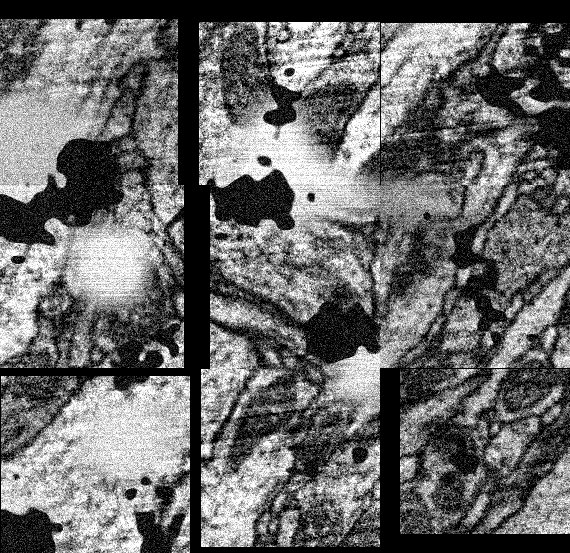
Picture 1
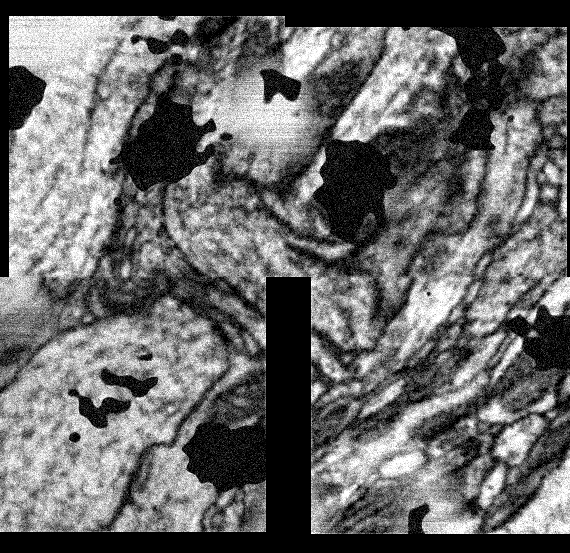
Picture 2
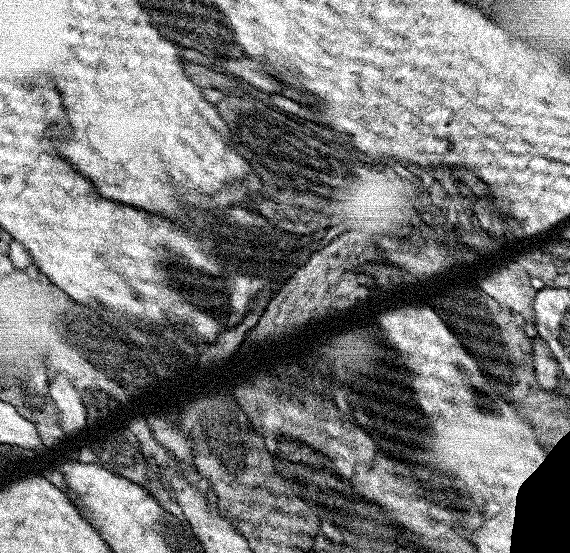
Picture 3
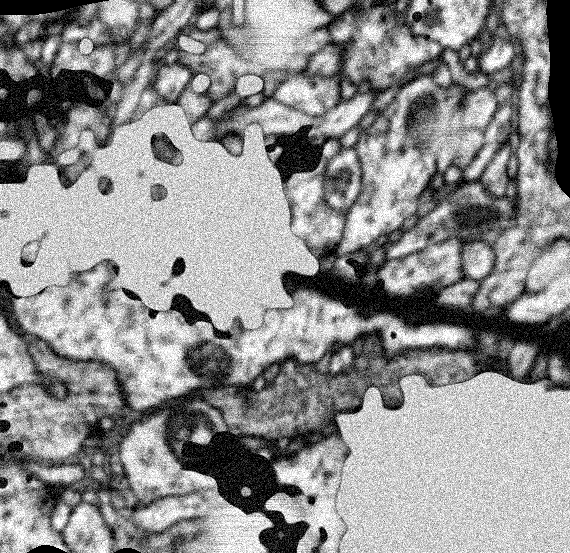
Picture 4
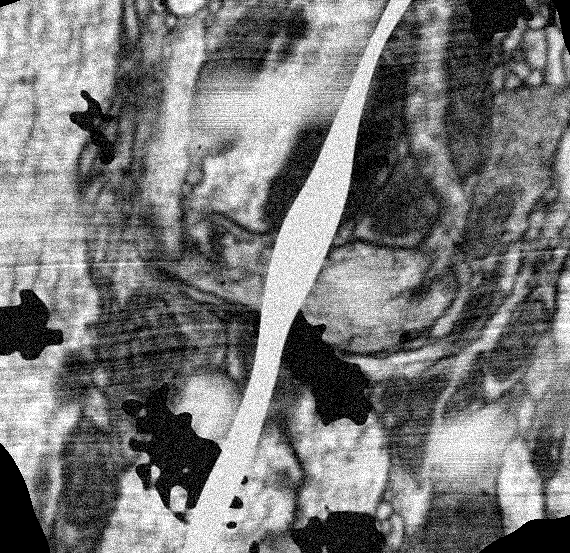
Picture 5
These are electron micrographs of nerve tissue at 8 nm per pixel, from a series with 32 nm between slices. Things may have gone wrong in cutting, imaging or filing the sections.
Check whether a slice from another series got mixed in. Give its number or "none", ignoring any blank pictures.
4

